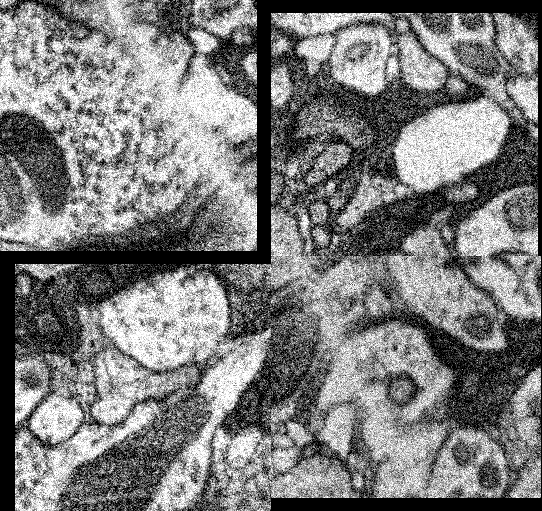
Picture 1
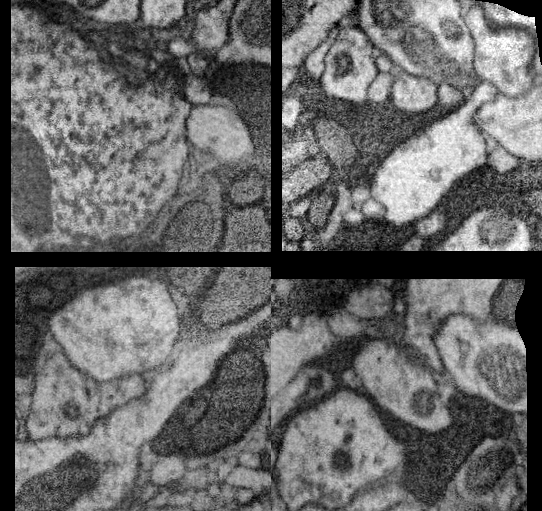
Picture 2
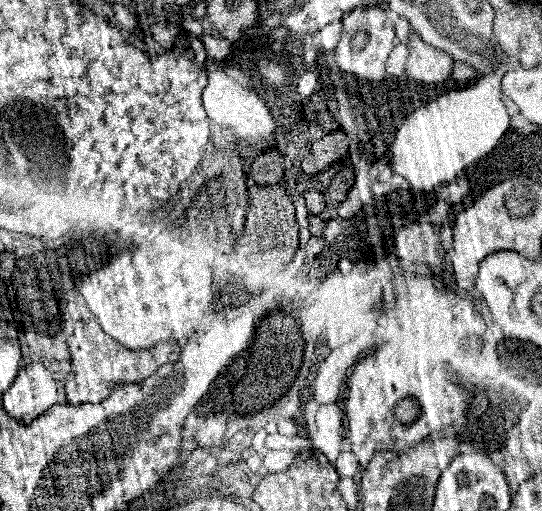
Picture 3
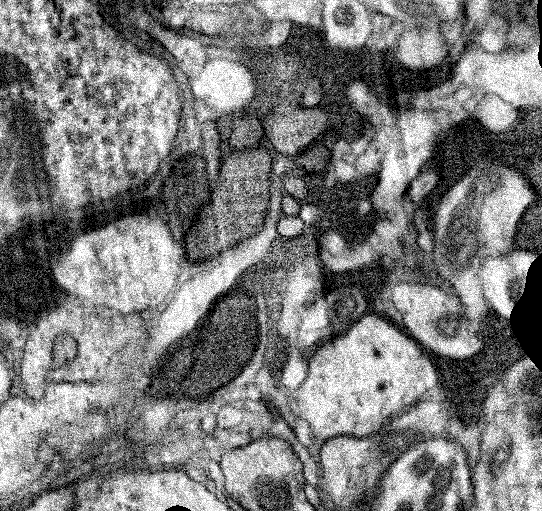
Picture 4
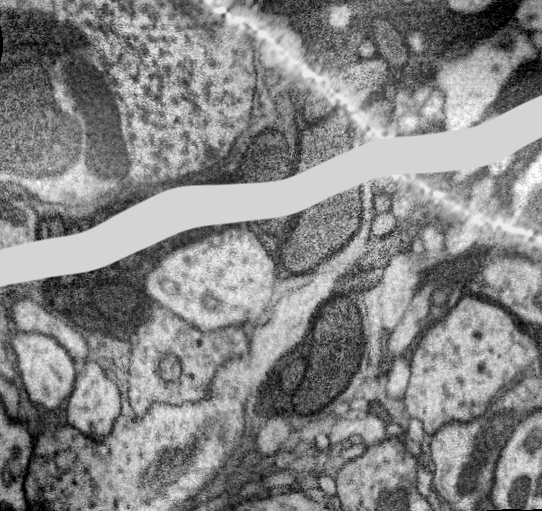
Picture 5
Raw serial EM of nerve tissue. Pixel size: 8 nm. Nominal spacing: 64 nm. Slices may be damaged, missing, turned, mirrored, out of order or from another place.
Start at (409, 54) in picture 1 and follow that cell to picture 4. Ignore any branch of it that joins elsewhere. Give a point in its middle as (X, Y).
(422, 49)

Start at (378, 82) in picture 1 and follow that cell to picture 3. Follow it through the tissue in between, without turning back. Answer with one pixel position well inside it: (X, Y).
(367, 38)

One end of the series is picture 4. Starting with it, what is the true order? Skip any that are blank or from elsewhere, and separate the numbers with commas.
4, 5, 2, 3, 1

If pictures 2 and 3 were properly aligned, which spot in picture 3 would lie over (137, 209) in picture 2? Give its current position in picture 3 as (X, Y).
(158, 186)

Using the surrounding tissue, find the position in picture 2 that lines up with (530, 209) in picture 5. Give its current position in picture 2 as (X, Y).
(426, 308)

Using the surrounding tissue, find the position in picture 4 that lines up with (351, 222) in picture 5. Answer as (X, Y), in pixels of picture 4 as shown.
(259, 221)

